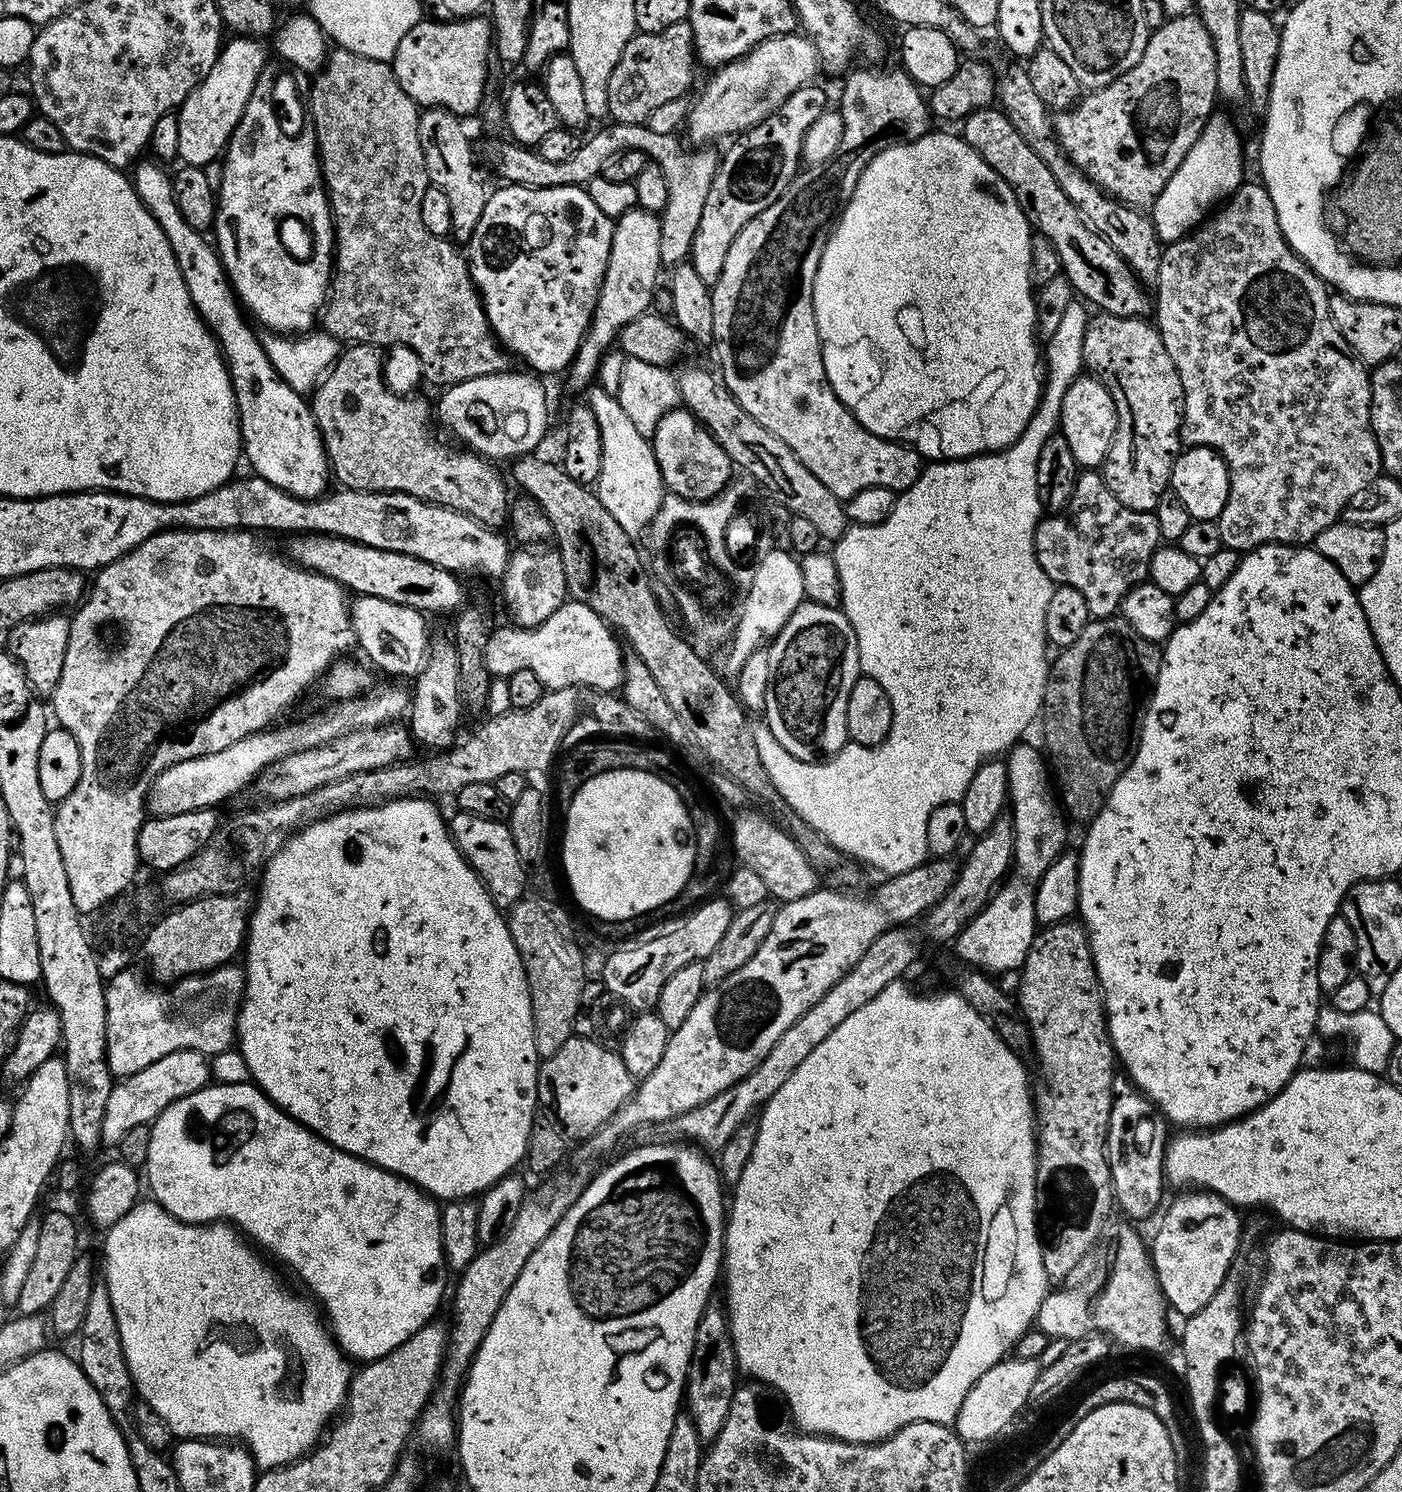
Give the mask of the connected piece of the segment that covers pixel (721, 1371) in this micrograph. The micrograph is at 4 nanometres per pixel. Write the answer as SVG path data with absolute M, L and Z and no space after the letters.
M719 1299L708 1301L706 1310L698 1322L698 1334L694 1334L692 1360L688 1363L688 1379L684 1386L683 1403L686 1415L694 1422L701 1442L711 1442L718 1438L722 1426L726 1426L726 1414L730 1414L730 1402L738 1387L738 1369L734 1342L728 1325L728 1313Z

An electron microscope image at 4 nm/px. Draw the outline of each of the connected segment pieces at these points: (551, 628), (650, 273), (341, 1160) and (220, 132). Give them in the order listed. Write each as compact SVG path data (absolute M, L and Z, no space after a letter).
M566 600L554 614L550 614L550 618L546 618L546 622L534 629L508 628L497 627L486 643L485 668L493 677L507 678L513 676L519 668L529 668L534 670L534 674L538 674L538 682L542 682L548 690L583 686L588 690L617 691L623 685L624 650L621 650L618 644L619 639L604 619L584 601Z
M639 206L630 209L615 221L610 258L596 299L592 323L588 325L584 339L580 342L578 354L572 359L572 366L566 372L570 387L587 389L597 379L600 363L617 343L620 331L624 329L626 322L634 322L634 318L638 318L653 307L652 291L655 290L656 279L662 271L658 250L661 223L661 217L657 213L648 212Z
M212 1082L208 1087L194 1094L186 1094L178 1098L178 1102L166 1106L166 1110L162 1110L162 1114L158 1114L158 1118L150 1125L150 1154L146 1165L147 1172L146 1188L147 1191L148 1188L152 1191L151 1199L161 1204L174 1218L187 1224L227 1222L239 1229L257 1249L263 1250L273 1261L281 1260L313 1292L311 1295L322 1309L327 1327L336 1343L340 1345L341 1352L353 1361L367 1362L382 1358L390 1354L390 1350L402 1346L402 1342L406 1342L410 1334L422 1330L422 1326L433 1323L435 1316L432 1315L439 1310L440 1299L444 1296L444 1272L446 1273L444 1247L440 1233L441 1205L427 1192L411 1184L409 1180L403 1180L401 1176L396 1176L370 1162L338 1150L330 1142L317 1136L315 1132L311 1132L305 1124L299 1124L293 1116L287 1116L267 1094L256 1087L255 1083Z
M237 36L231 37L231 39L229 43L227 41L221 47L221 52L215 60L214 66L210 68L209 74L206 74L206 78L198 86L192 88L175 115L178 122L178 158L189 167L207 167L208 163L223 153L233 130L245 112L245 107L249 103L250 94L253 93L257 79L265 71L266 50L259 39Z

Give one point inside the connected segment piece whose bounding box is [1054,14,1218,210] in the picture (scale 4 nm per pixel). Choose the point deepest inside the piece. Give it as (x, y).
(1129, 137)

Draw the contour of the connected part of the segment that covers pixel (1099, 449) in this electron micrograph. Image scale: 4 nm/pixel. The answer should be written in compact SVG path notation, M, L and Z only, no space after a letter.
M1081 374L1072 383L1070 390L1066 390L1066 398L1062 398L1059 431L1070 442L1070 451L1081 469L1096 470L1103 465L1116 437L1114 398L1104 383L1091 374Z

